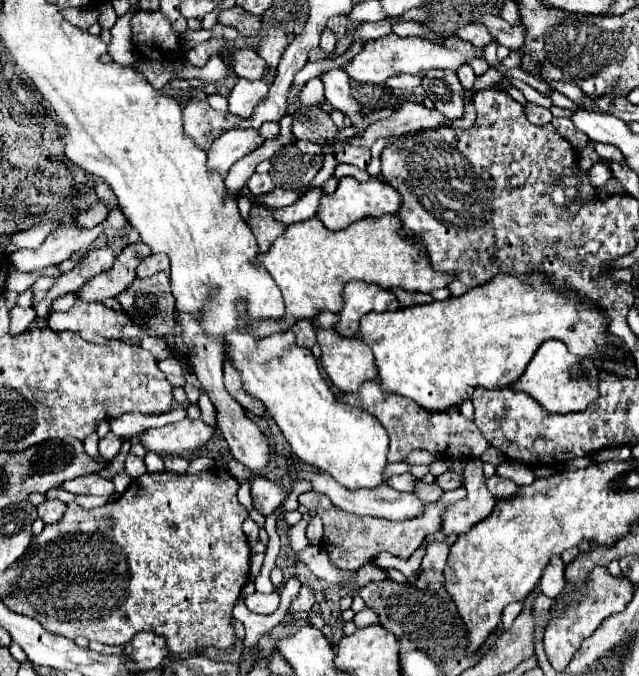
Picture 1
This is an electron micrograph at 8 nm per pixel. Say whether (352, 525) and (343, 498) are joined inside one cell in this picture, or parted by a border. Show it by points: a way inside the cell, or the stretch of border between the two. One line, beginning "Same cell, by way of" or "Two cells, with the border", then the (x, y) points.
Two cells, with the border (313, 489), (320, 494), (328, 496), (338, 508), (342, 508), (346, 512), (391, 521), (412, 519), (425, 509), (427, 503)

